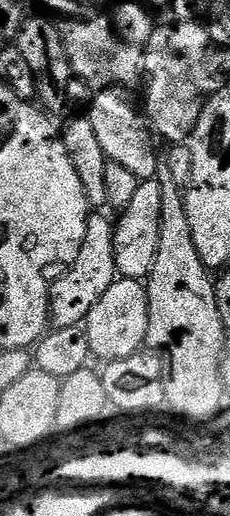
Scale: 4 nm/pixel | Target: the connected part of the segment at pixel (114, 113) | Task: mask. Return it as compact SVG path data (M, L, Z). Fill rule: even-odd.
M109 88L99 91L87 107L86 116L90 120L91 126L94 127L94 132L98 135L98 144L102 144L102 152L108 157L109 162L126 168L126 172L138 176L141 180L155 179L157 177L156 146L152 143L152 138L154 139L153 131L150 129L147 117L138 109L137 103L135 106L124 94L127 93L120 88Z

